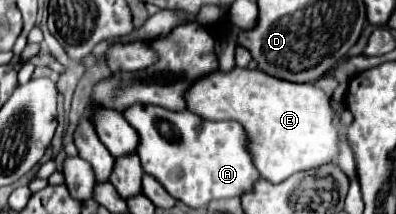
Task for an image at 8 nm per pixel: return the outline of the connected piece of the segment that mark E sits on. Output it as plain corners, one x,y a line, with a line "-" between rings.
233,67
231,71
217,69
195,81
185,93
187,111
207,119
233,119
243,125
247,135
247,151
255,169
263,179
281,183
289,175
315,169
337,159
337,127
327,95
313,83
291,83
263,73
261,69

